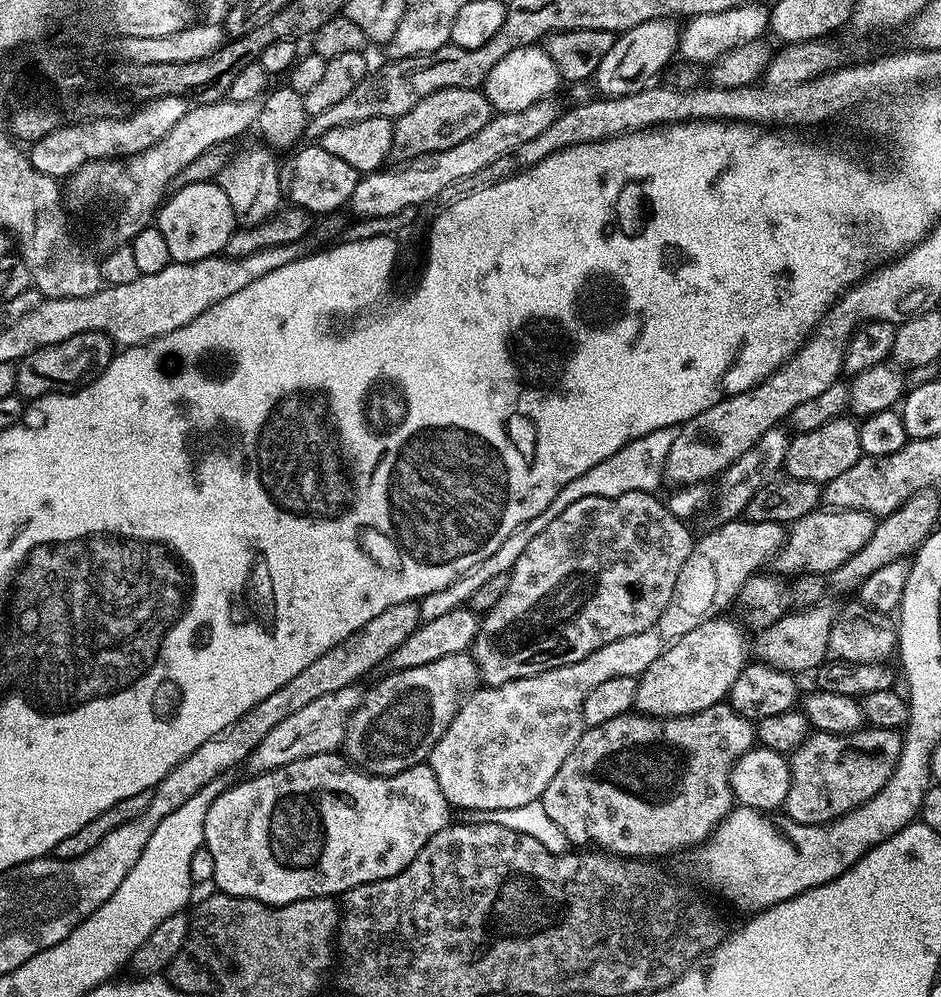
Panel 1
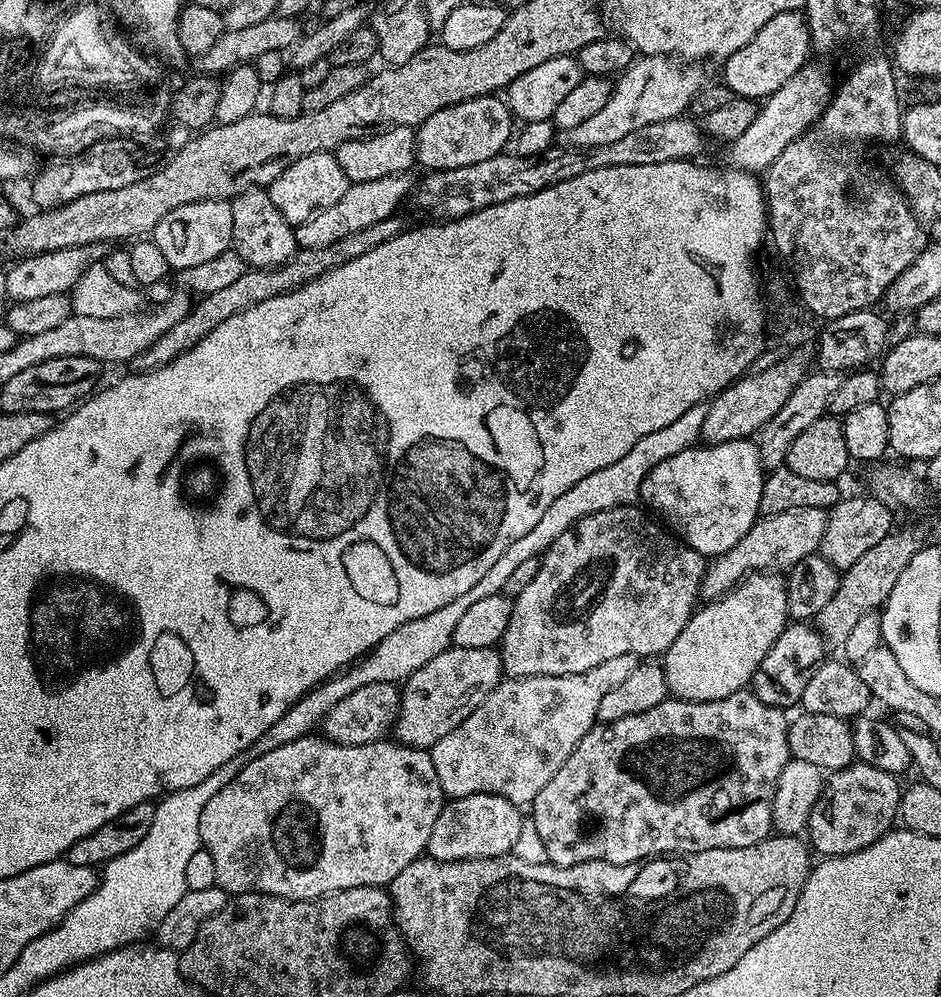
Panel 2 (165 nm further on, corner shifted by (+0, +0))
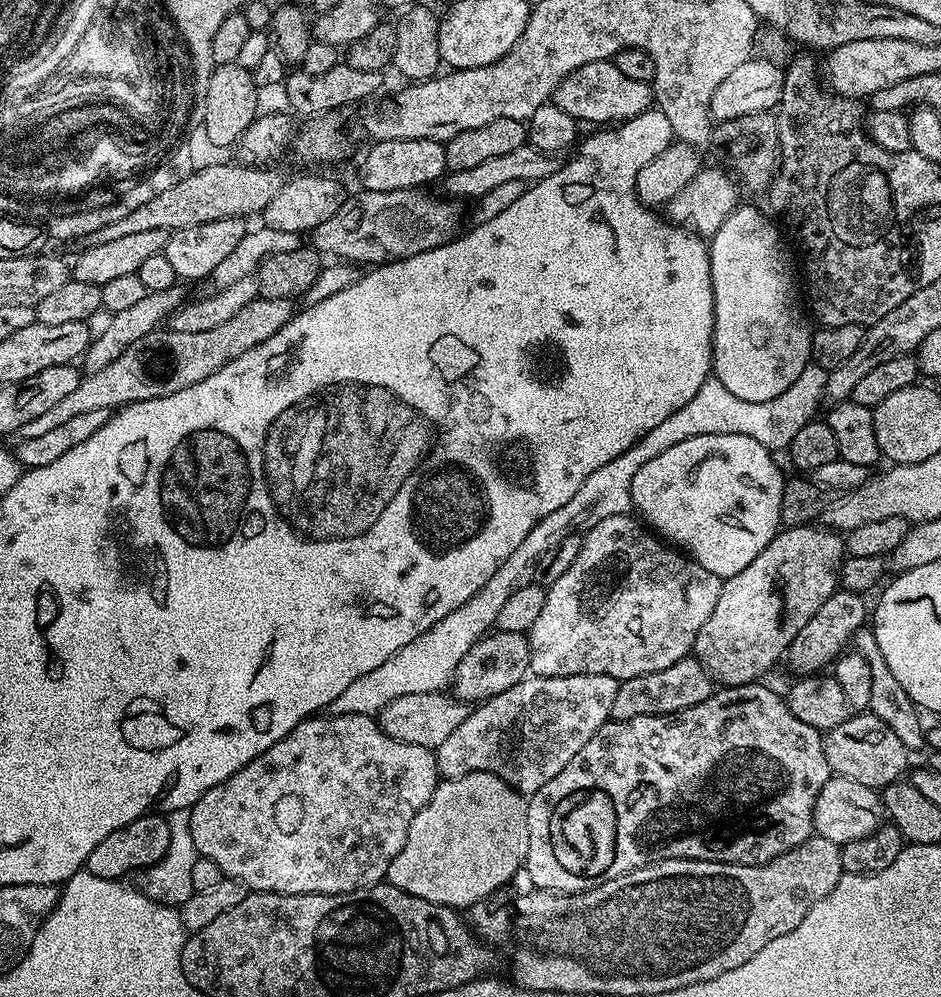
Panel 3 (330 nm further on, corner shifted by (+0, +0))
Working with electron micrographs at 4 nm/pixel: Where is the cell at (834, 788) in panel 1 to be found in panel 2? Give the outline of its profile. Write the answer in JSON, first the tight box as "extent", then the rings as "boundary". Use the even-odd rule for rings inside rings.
{"extent":[806,762,901,857],"boundary":[[[853,762],[827,777],[820,800],[808,819],[806,840],[821,857],[854,854],[893,831],[900,810],[901,781],[878,766]]]}

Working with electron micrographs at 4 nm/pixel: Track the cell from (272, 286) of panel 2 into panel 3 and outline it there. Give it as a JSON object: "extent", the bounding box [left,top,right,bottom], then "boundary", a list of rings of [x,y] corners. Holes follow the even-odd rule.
{"extent":[14,298,294,440],"boundary":[[[257,298],[242,306],[242,310],[234,314],[234,318],[222,322],[220,326],[214,326],[212,330],[201,330],[198,334],[182,334],[171,330],[148,332],[142,338],[138,338],[134,346],[126,346],[123,354],[114,358],[110,366],[81,375],[78,386],[71,394],[66,394],[66,398],[59,400],[39,418],[26,422],[26,426],[18,426],[14,433],[15,439],[29,440],[46,434],[49,430],[63,426],[68,419],[75,418],[77,414],[87,414],[93,410],[106,410],[111,413],[136,400],[178,394],[178,390],[186,390],[186,386],[194,386],[210,378],[210,374],[226,366],[226,362],[238,358],[246,350],[270,338],[287,320],[291,320],[293,315],[294,304],[291,300]]]}

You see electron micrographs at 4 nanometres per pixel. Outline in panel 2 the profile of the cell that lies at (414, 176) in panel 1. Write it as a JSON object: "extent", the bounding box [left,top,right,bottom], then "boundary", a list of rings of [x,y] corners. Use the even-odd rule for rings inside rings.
{"extent":[295,172,414,248],"boundary":[[[399,172],[386,178],[374,178],[374,182],[358,182],[349,184],[346,194],[334,202],[334,206],[326,206],[326,210],[318,210],[306,222],[295,225],[296,242],[300,248],[333,245],[340,238],[349,237],[360,230],[366,230],[376,222],[382,222],[400,212],[400,200],[404,200],[414,188],[413,177],[407,172]]]}

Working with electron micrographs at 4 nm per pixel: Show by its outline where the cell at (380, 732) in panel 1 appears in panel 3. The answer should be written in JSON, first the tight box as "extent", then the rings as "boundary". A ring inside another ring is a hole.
{"extent":[451,630,530,702],"boundary":[[[493,630],[483,636],[477,644],[470,646],[470,650],[466,650],[466,658],[458,662],[458,670],[451,687],[458,700],[483,702],[492,696],[502,694],[502,690],[510,690],[510,686],[522,682],[529,672],[530,646],[527,635],[522,632]]]}

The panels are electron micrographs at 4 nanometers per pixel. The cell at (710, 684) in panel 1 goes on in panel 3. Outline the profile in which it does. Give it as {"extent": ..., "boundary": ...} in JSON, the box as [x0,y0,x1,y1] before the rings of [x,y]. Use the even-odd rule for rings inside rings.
{"extent":[694,526,846,688],"boundary":[[[827,526],[785,527],[783,530],[777,531],[775,538],[766,546],[766,550],[762,550],[762,554],[758,554],[758,558],[754,558],[754,562],[750,562],[750,566],[746,566],[746,570],[738,570],[738,574],[729,576],[724,580],[722,594],[718,594],[718,603],[714,606],[714,614],[710,614],[710,618],[706,618],[706,626],[702,626],[702,630],[698,630],[694,659],[706,669],[708,675],[717,685],[733,688],[739,684],[757,683],[763,677],[760,676],[763,672],[770,671],[779,660],[781,663],[785,659],[788,647],[792,645],[794,638],[798,638],[798,630],[802,630],[802,626],[806,626],[806,622],[810,622],[810,618],[814,618],[814,614],[818,611],[818,606],[822,606],[822,602],[829,600],[838,591],[840,563],[845,559],[846,544],[841,533]]]}

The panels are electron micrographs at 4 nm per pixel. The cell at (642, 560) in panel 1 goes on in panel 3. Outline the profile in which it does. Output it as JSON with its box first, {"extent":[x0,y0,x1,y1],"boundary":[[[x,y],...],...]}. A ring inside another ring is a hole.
{"extent":[526,515,724,680],"boundary":[[[631,515],[611,516],[610,518],[602,518],[602,522],[598,522],[595,526],[587,529],[583,533],[584,541],[582,542],[582,550],[578,550],[578,558],[574,558],[574,566],[570,566],[570,570],[566,570],[566,574],[558,578],[552,584],[547,585],[544,601],[542,602],[542,610],[538,614],[538,618],[534,621],[534,626],[528,629],[526,635],[528,645],[530,646],[530,672],[534,676],[573,676],[574,674],[606,674],[615,680],[629,680],[630,678],[638,678],[642,674],[654,674],[658,670],[666,670],[666,666],[674,666],[674,662],[685,659],[695,649],[696,639],[698,638],[698,630],[702,630],[702,626],[706,626],[706,618],[710,618],[710,614],[714,614],[714,606],[718,603],[718,594],[722,594],[722,586],[724,580],[718,574],[710,574],[710,570],[706,570],[697,560],[691,556],[669,546],[665,541],[657,538],[639,519],[633,518]]]}

